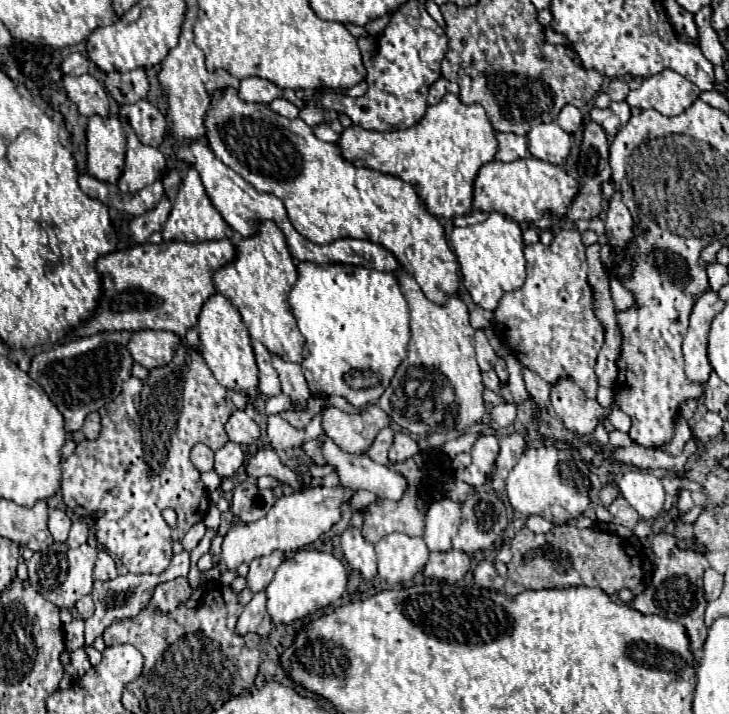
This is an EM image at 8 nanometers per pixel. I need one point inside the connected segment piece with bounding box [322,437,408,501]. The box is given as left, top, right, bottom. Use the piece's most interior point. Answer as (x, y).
(355, 471)

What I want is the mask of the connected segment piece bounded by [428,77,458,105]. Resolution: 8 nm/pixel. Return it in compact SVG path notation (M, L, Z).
M440 77L440 79L430 87L428 105L436 105L446 93L456 93L456 95L458 95L458 85L456 85L456 83L450 83L450 81L444 79L444 77Z

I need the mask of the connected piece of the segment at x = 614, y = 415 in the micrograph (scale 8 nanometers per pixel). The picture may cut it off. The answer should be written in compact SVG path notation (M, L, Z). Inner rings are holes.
M616 409L616 411L612 411L610 413L610 423L614 425L614 429L618 429L618 431L630 431L630 427L632 427L632 423L630 423L630 417L626 415L626 413L622 413L620 409Z

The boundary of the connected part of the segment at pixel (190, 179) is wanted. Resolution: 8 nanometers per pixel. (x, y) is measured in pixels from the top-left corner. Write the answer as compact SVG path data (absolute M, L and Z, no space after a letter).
M190 169L186 173L186 179L172 203L172 211L168 215L168 221L162 227L162 237L164 241L188 241L188 243L196 243L196 241L220 241L220 239L234 239L234 231L230 227L226 227L224 233L224 219L222 215L212 207L204 185L200 181L200 175L196 169Z

